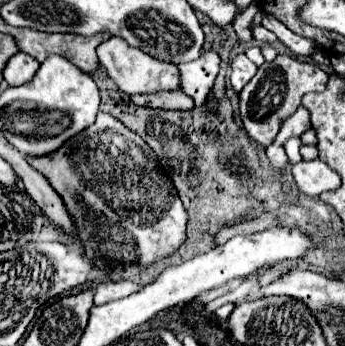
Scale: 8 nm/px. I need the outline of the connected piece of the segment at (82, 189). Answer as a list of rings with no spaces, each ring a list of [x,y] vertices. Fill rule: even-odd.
[[[99,113],[97,121],[91,127],[69,139],[55,153],[47,157],[29,157],[29,163],[47,177],[51,187],[63,199],[75,223],[75,235],[83,245],[83,257],[91,259],[97,267],[101,265],[101,261],[105,261],[109,265],[105,267],[107,273],[113,265],[137,265],[139,269],[145,269],[173,255],[187,239],[187,211],[177,195],[177,189],[173,187],[173,181],[165,177],[157,155],[139,135],[129,131],[119,119],[109,113]]]

